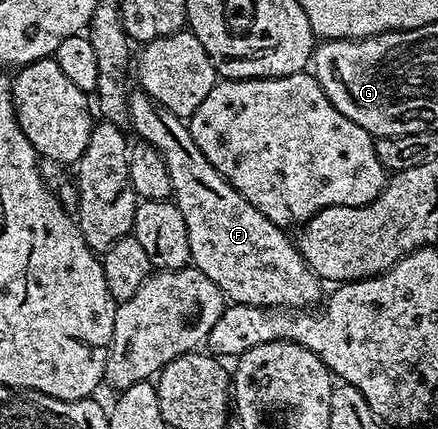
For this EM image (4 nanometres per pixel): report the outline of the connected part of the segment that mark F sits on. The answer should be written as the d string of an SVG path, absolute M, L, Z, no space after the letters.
M136 88L128 96L128 122L136 129L136 138L148 142L159 150L170 176L172 198L186 220L186 236L190 244L190 262L202 271L224 294L229 303L266 306L269 308L312 308L321 301L321 279L308 267L293 239L287 238L285 231L269 218L262 216L254 204L247 202L206 160L202 148L194 144L194 136L188 130L188 122L174 112L162 108L143 90Z

